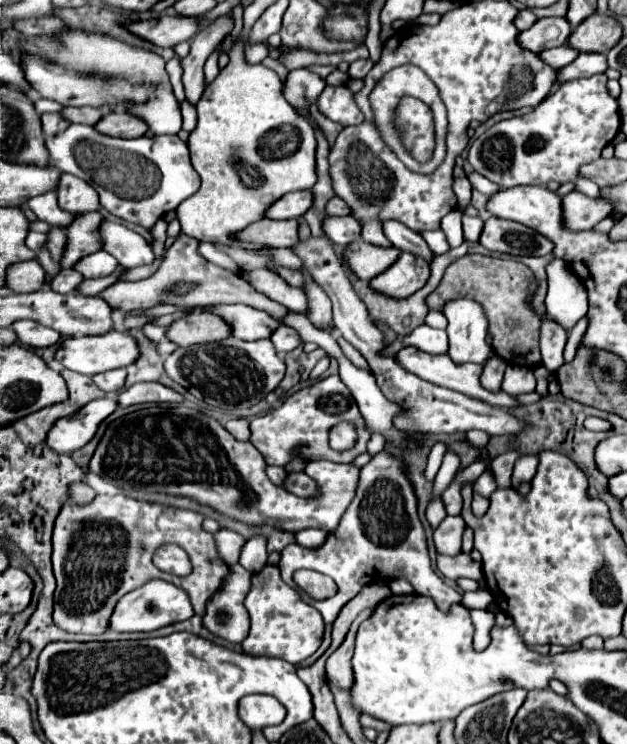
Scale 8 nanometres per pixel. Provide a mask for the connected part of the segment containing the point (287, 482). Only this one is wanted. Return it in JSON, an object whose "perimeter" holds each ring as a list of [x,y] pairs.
{"perimeter":[[[287,473],[281,487],[285,491],[297,495],[297,497],[313,497],[313,495],[317,495],[315,481],[311,481],[311,477],[307,477],[305,473]]]}

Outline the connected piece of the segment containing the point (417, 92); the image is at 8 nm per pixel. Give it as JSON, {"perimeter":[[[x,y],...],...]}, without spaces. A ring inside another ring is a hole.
{"perimeter":[[[415,65],[400,66],[397,67],[397,69],[393,69],[393,71],[389,71],[389,73],[385,73],[385,75],[377,81],[377,85],[373,87],[373,91],[371,91],[371,95],[369,95],[369,103],[371,103],[371,109],[373,109],[373,125],[379,129],[381,139],[387,141],[387,147],[389,147],[391,151],[403,149],[403,145],[401,145],[401,141],[399,141],[399,135],[395,133],[395,127],[391,127],[391,109],[395,109],[395,101],[399,101],[399,97],[403,97],[403,95],[411,95],[411,97],[420,99],[425,105],[431,107],[431,111],[433,111],[433,115],[435,115],[435,141],[437,141],[437,145],[435,145],[433,159],[431,159],[429,163],[421,165],[421,163],[417,163],[417,161],[411,159],[411,157],[399,157],[399,161],[403,161],[403,165],[405,165],[407,169],[411,169],[413,173],[429,175],[429,173],[433,173],[433,171],[443,163],[443,159],[445,159],[447,113],[445,113],[445,105],[443,105],[443,101],[441,101],[441,97],[439,97],[439,91],[437,91],[435,83],[433,83],[419,67],[415,67]]]}

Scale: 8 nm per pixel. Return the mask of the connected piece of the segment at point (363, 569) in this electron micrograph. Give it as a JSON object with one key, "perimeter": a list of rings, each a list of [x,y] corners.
{"perimeter":[[[387,451],[377,453],[367,465],[361,467],[355,497],[341,517],[337,529],[327,535],[327,541],[317,549],[289,549],[287,545],[281,551],[279,569],[283,581],[293,589],[297,589],[293,585],[293,571],[297,569],[319,571],[337,583],[337,595],[323,601],[317,601],[301,591],[301,599],[313,605],[325,623],[333,623],[341,607],[351,601],[363,585],[375,583],[379,579],[405,579],[413,585],[415,593],[433,597],[443,611],[447,611],[453,603],[461,603],[461,595],[447,587],[431,569],[425,531],[417,517],[415,493],[403,469],[399,467],[399,461],[393,459]]]}

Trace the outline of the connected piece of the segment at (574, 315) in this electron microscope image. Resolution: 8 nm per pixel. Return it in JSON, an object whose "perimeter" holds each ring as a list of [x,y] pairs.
{"perimeter":[[[555,259],[547,267],[547,277],[547,315],[565,331],[571,331],[575,323],[587,315],[587,289],[583,281],[571,273],[563,259]]]}

